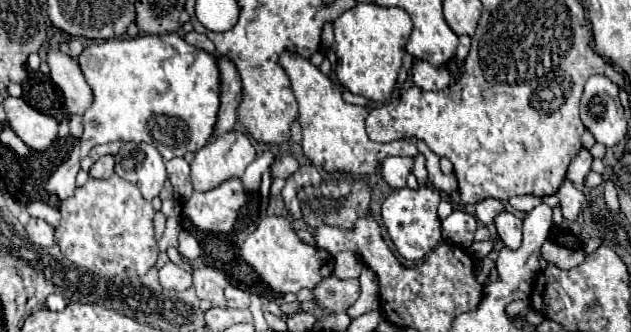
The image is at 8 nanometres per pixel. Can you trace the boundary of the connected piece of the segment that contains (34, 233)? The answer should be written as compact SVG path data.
M31 218L29 224L27 224L27 236L37 246L53 246L55 244L55 234L53 232L55 232L53 226L49 226L41 218Z

